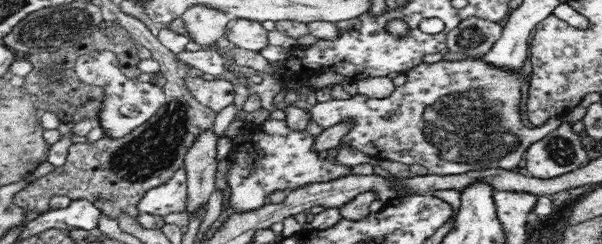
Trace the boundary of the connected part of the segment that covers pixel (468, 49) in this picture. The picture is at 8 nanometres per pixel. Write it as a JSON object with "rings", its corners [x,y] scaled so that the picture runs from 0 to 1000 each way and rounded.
{"rings":[[[781,70],[743,139],[741,193],[746,213],[767,213],[774,238],[799,246],[832,152],[834,119],[827,94]]]}

